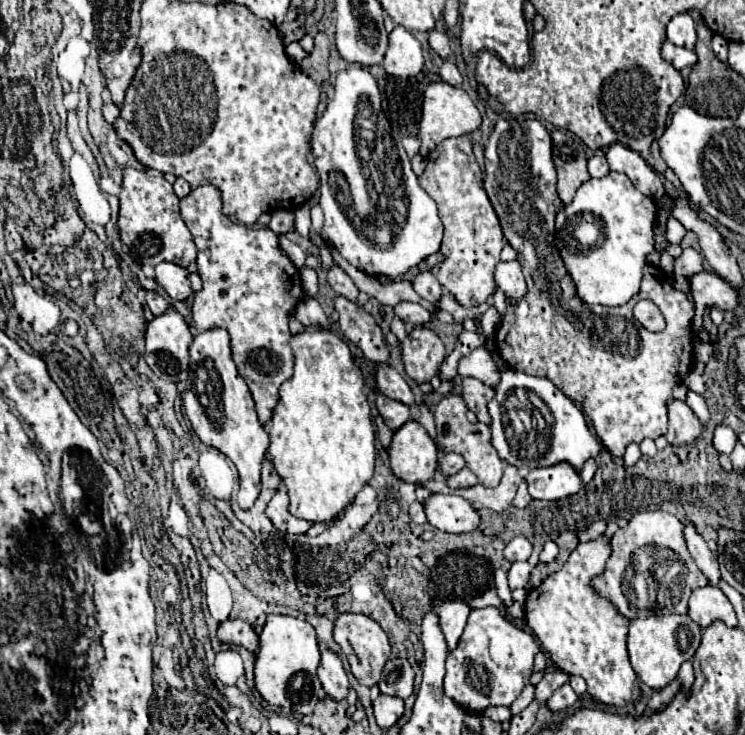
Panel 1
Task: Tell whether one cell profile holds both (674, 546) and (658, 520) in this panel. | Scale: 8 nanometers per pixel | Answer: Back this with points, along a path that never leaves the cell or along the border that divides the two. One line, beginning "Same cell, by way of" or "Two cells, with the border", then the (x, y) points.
Same cell, by way of (666, 533)

